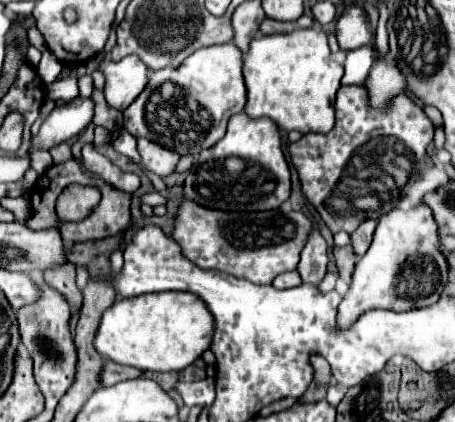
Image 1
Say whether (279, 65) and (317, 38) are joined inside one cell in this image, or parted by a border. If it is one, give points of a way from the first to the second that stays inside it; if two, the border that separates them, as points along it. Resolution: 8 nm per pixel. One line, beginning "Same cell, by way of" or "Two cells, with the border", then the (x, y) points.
Same cell, by way of (299, 49)

